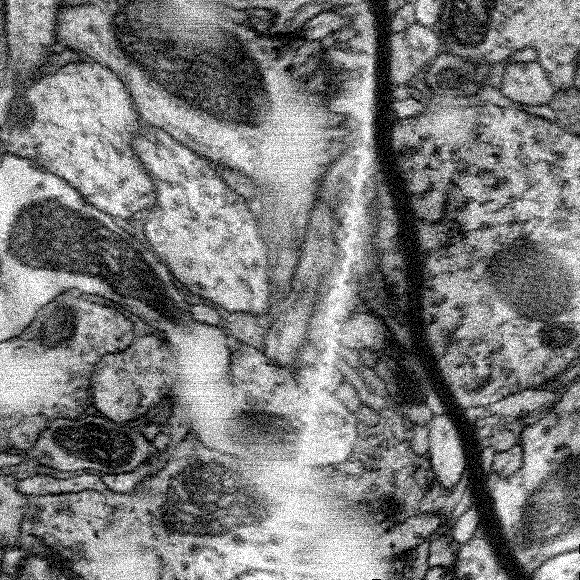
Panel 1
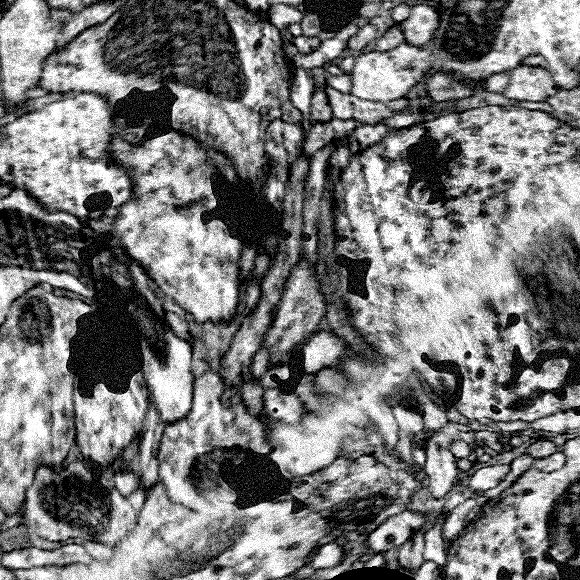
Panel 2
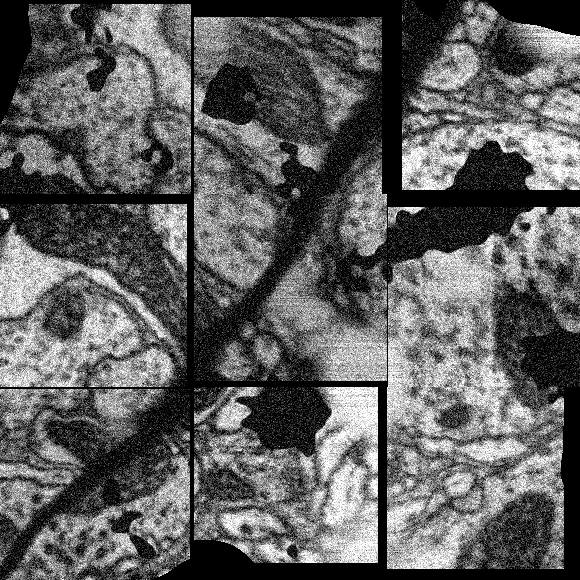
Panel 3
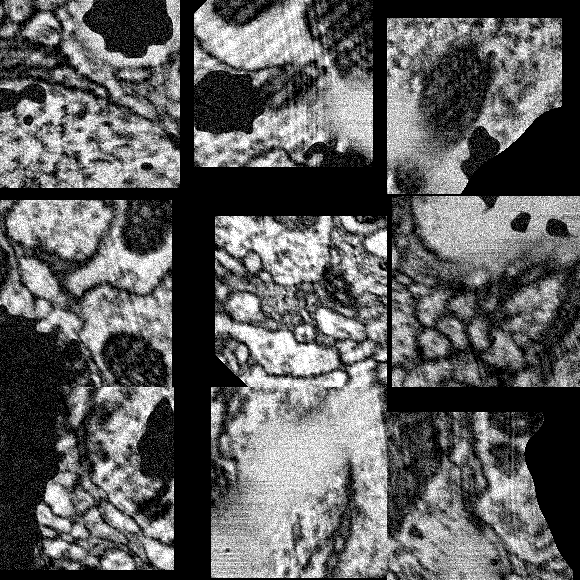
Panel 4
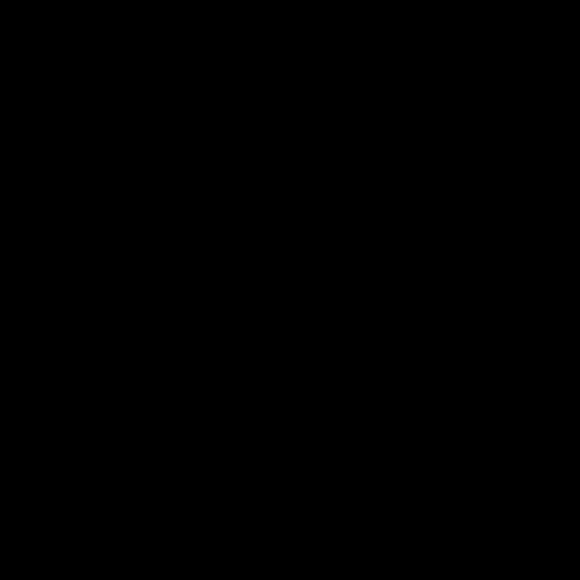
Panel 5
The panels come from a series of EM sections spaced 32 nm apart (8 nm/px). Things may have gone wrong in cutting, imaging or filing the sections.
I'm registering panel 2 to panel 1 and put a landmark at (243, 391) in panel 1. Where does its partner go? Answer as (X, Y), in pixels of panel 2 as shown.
(200, 430)

